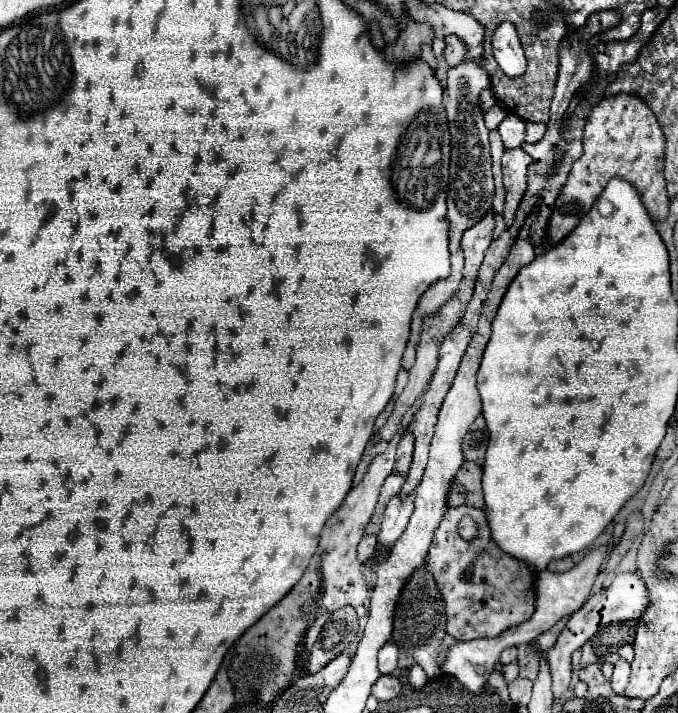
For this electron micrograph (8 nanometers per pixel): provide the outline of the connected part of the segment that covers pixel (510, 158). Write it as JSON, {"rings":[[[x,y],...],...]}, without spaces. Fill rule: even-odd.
{"rings":[[[524,149],[504,151],[504,155],[502,155],[502,171],[504,171],[504,187],[506,187],[504,221],[508,227],[512,225],[514,213],[526,193],[530,163],[532,163],[532,157]]]}

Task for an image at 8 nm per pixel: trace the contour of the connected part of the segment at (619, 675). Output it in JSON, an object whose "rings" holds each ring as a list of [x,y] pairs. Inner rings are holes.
{"rings":[[[620,659],[616,665],[614,665],[614,675],[612,675],[612,689],[616,689],[616,693],[624,693],[626,685],[628,685],[628,679],[630,679],[630,663]]]}

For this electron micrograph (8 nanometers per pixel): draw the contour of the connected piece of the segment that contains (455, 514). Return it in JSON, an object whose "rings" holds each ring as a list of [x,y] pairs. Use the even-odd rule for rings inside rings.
{"rings":[[[468,505],[448,509],[427,557],[428,570],[444,601],[446,633],[456,641],[496,637],[508,627],[530,619],[536,611],[536,581],[532,581],[532,573],[528,573],[524,565],[520,565],[520,569],[508,569],[508,555],[502,551],[500,557],[500,547],[492,541],[488,525],[482,523],[482,515],[482,509]],[[464,515],[470,515],[478,523],[480,531],[470,543],[462,541],[458,535],[458,521]]]}

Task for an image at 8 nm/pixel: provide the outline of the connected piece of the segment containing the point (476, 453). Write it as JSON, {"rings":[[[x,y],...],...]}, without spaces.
{"rings":[[[480,415],[480,417],[474,421],[472,429],[470,429],[470,431],[466,433],[466,437],[464,437],[462,449],[464,449],[466,461],[474,461],[474,463],[482,465],[482,463],[484,463],[486,445],[488,445],[488,429],[486,429],[484,417]]]}

